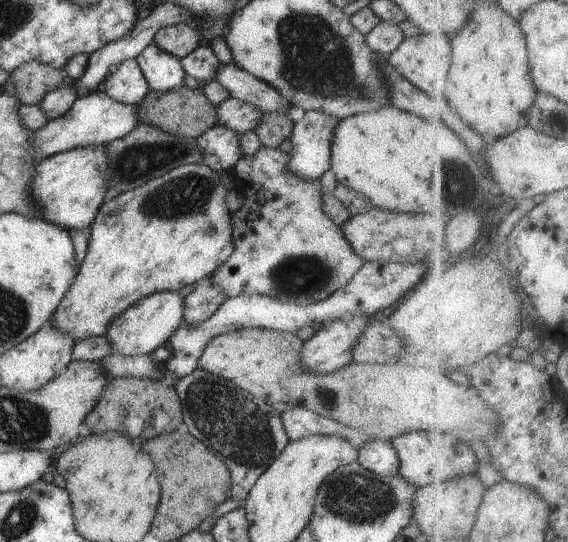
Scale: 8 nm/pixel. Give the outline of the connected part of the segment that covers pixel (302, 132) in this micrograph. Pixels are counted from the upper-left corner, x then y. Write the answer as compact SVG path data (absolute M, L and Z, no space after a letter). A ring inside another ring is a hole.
M305 111L304 117L294 123L289 138L292 144L289 172L303 180L320 180L331 168L330 144L338 122L337 116L325 112Z

